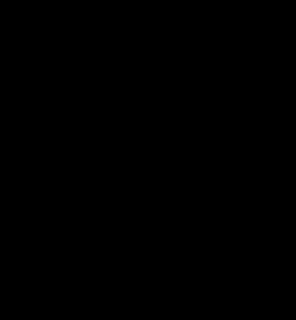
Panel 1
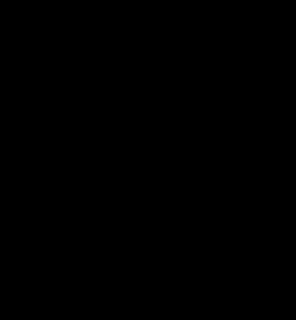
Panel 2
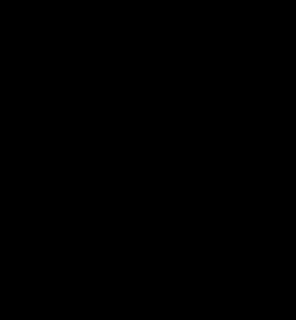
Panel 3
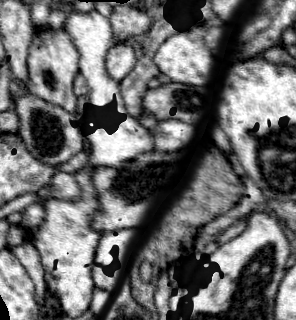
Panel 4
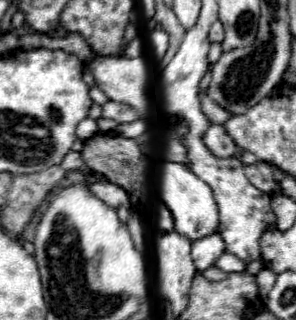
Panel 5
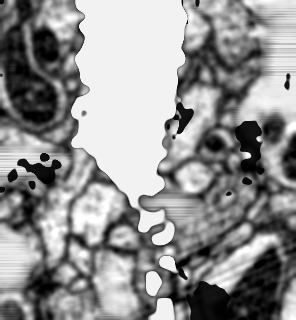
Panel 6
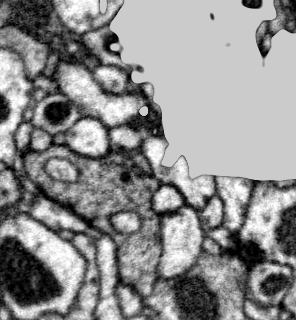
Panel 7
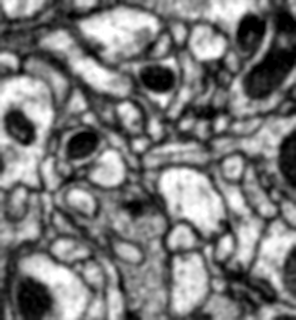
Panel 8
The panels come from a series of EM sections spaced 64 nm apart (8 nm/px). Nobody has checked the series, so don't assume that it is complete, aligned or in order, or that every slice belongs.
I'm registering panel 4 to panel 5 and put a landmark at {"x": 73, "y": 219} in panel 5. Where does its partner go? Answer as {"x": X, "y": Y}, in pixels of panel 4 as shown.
{"x": 254, "y": 250}

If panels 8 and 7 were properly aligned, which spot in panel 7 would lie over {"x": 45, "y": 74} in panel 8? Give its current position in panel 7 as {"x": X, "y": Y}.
{"x": 19, "y": 47}

